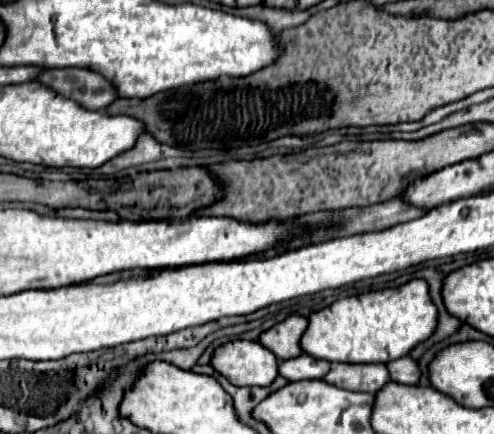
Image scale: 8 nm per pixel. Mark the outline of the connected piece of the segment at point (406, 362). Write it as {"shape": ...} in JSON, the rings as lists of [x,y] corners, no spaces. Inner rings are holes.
{"shape":[[[403,357],[403,359],[397,359],[397,361],[389,361],[385,367],[387,367],[391,379],[397,381],[397,383],[403,383],[403,385],[417,385],[419,383],[417,363],[413,359],[409,359],[409,357]]]}

